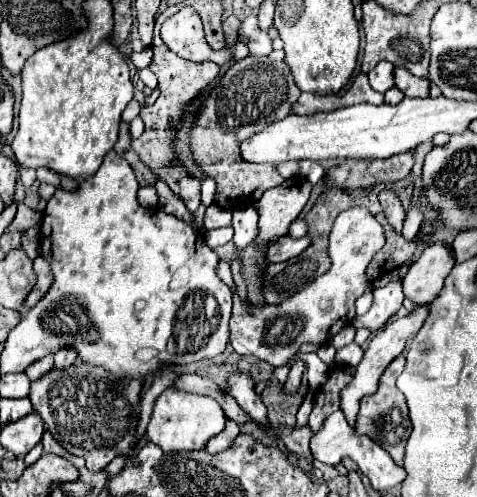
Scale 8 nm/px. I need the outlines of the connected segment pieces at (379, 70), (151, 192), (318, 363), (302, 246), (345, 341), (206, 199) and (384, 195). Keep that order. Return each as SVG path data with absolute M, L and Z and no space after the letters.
M380 62L376 64L376 68L372 68L372 72L368 72L368 80L370 86L376 92L386 92L394 86L394 66L390 62Z
M154 186L140 188L140 190L138 190L138 202L140 202L140 206L144 206L144 208L156 208L156 206L158 206L158 196L156 196Z
M312 352L312 354L298 354L298 358L306 364L306 374L312 390L318 390L328 378L328 366Z
M288 236L288 238L282 238L282 240L274 242L274 244L268 248L266 258L268 258L270 262L286 262L286 260L302 254L310 244L312 244L312 238L310 238L310 236L302 236L302 238L298 238L298 240L294 240L294 238Z
M348 324L345 326L334 338L330 338L329 343L335 347L336 350L353 342L356 333L356 328Z
M210 178L202 180L202 204L204 206L210 206L214 202L214 192L216 192L214 182Z
M382 190L380 192L380 204L384 208L384 214L388 222L394 226L396 232L402 232L402 220L404 220L404 208L400 198L392 190Z

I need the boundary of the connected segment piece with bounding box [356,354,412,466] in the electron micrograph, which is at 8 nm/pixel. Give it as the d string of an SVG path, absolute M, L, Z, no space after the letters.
M400 354L382 374L380 378L380 388L376 394L372 396L364 396L360 402L360 412L358 412L358 420L356 420L356 432L358 434L368 434L372 436L374 442L378 442L384 450L388 450L388 454L392 456L392 460L402 466L404 464L404 446L406 440L410 436L410 418L408 418L408 408L406 408L406 400L404 394L396 388L396 378L402 374L404 370L404 356Z

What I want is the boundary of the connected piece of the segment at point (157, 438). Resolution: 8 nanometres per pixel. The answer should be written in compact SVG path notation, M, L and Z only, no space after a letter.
M176 386L166 388L158 400L154 402L152 418L146 428L146 436L150 442L158 444L164 452L182 452L182 450L200 450L206 446L210 436L216 436L224 430L226 416L216 400L202 394L188 394Z

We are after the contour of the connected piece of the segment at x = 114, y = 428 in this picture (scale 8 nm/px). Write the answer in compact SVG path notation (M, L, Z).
M74 364L72 368L66 368L64 372L60 370L50 370L48 374L44 374L40 380L32 382L32 388L30 388L30 402L32 402L32 408L42 416L46 428L50 430L50 434L54 436L54 440L64 448L68 450L70 454L76 454L76 456L82 456L86 460L86 468L92 470L92 472L100 472L104 466L108 466L116 456L126 456L130 458L138 446L138 436L136 436L136 428L138 428L138 422L140 422L140 392L142 392L144 384L140 384L140 380L116 380L110 372L104 372L104 368L96 368L92 364Z

